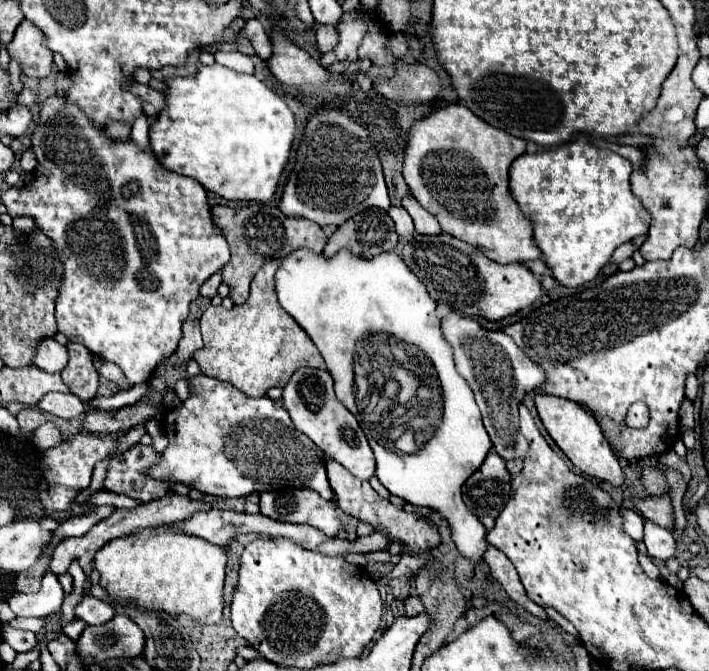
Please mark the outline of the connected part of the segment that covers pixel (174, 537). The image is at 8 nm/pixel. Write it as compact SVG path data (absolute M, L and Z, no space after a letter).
M144 528L138 534L116 538L96 554L100 586L108 594L108 604L134 604L138 610L188 614L200 624L218 624L222 618L222 588L226 568L226 548L202 538L162 528Z

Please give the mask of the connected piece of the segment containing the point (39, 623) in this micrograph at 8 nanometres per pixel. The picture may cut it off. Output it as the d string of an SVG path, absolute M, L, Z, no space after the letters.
M14 618L12 622L8 622L12 628L20 628L20 630L30 630L30 632L38 632L44 628L46 620L42 618Z

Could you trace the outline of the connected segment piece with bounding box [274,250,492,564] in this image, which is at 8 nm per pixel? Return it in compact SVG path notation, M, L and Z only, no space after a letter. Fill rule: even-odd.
M294 250L280 262L276 272L276 294L280 306L300 324L310 340L320 350L328 372L334 378L334 390L338 400L360 420L360 426L376 454L376 476L390 490L414 506L426 506L436 510L450 524L454 544L466 560L480 564L488 548L486 528L462 502L462 484L476 472L492 442L482 426L482 416L468 382L458 376L454 368L452 348L442 336L440 318L436 316L436 302L430 298L426 286L406 268L402 258L390 250L376 258L360 258L338 250L334 256L312 254L312 250ZM372 332L390 334L406 344L418 346L428 358L432 368L418 372L426 378L426 388L418 388L418 394L408 404L396 402L386 412L364 414L356 404L354 392L354 354L356 342L364 340ZM426 426L434 426L432 438L414 454L398 454L382 442L382 436L402 436L412 430L414 434L426 434Z

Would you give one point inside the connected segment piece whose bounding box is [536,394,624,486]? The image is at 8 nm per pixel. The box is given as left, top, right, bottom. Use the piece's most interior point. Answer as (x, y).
(575, 430)

